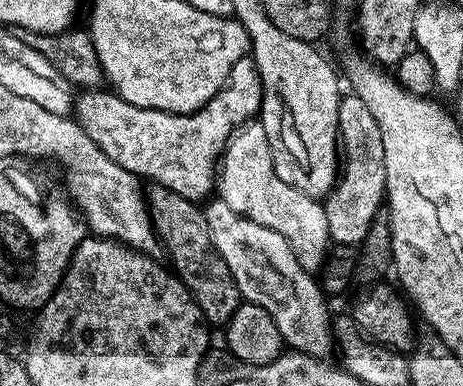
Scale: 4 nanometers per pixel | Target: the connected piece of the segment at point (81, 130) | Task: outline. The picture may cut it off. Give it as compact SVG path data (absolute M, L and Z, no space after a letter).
M250 56L236 60L232 72L226 78L226 85L211 102L201 106L193 114L169 114L166 110L146 110L142 106L125 102L109 89L102 89L101 85L85 86L69 80L64 81L64 120L68 120L73 131L100 157L120 164L120 168L137 174L139 179L151 178L151 183L163 186L165 190L176 192L189 200L206 197L209 199L213 190L215 193L216 171L228 143L237 131L253 119L250 117L253 114L255 117L262 109L262 77L253 57Z

